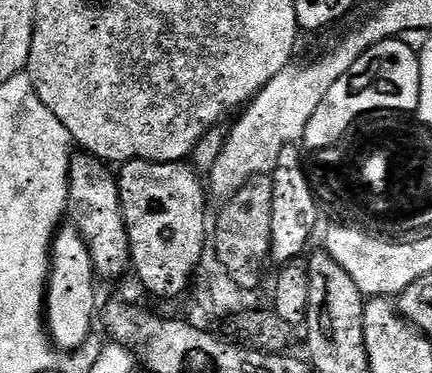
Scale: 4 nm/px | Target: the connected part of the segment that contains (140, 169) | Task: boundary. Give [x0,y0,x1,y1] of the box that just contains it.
[118,160,210,300]

